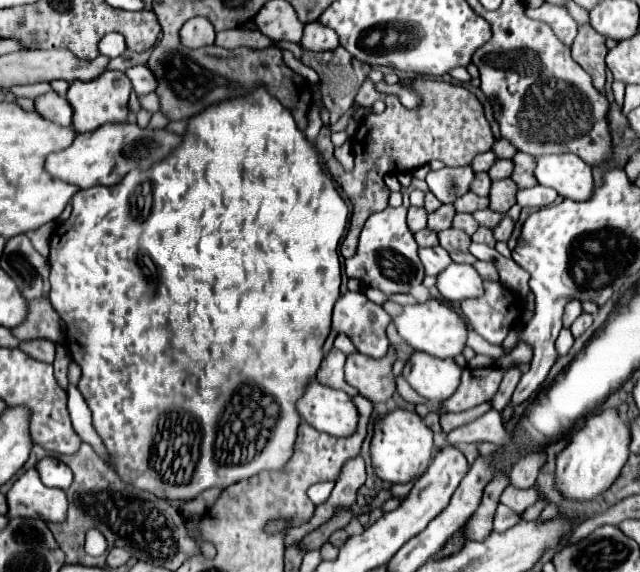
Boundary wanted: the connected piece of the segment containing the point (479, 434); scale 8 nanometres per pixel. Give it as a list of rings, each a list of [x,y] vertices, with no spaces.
[[[488,411],[486,415],[478,417],[476,421],[462,425],[454,431],[448,433],[448,443],[456,445],[456,443],[494,443],[498,447],[508,445],[512,439],[510,433],[506,433],[504,425],[502,425],[502,417],[498,411]]]

